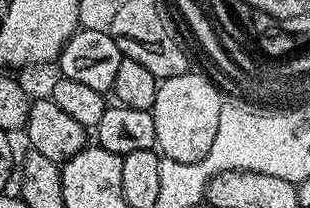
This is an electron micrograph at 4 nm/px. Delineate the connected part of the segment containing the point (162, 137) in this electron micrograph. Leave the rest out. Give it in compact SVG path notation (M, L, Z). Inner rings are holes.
M190 70L186 74L164 78L158 83L155 104L151 110L155 120L156 147L160 153L186 166L199 164L211 150L219 126L219 112L225 104L216 86L205 76Z

